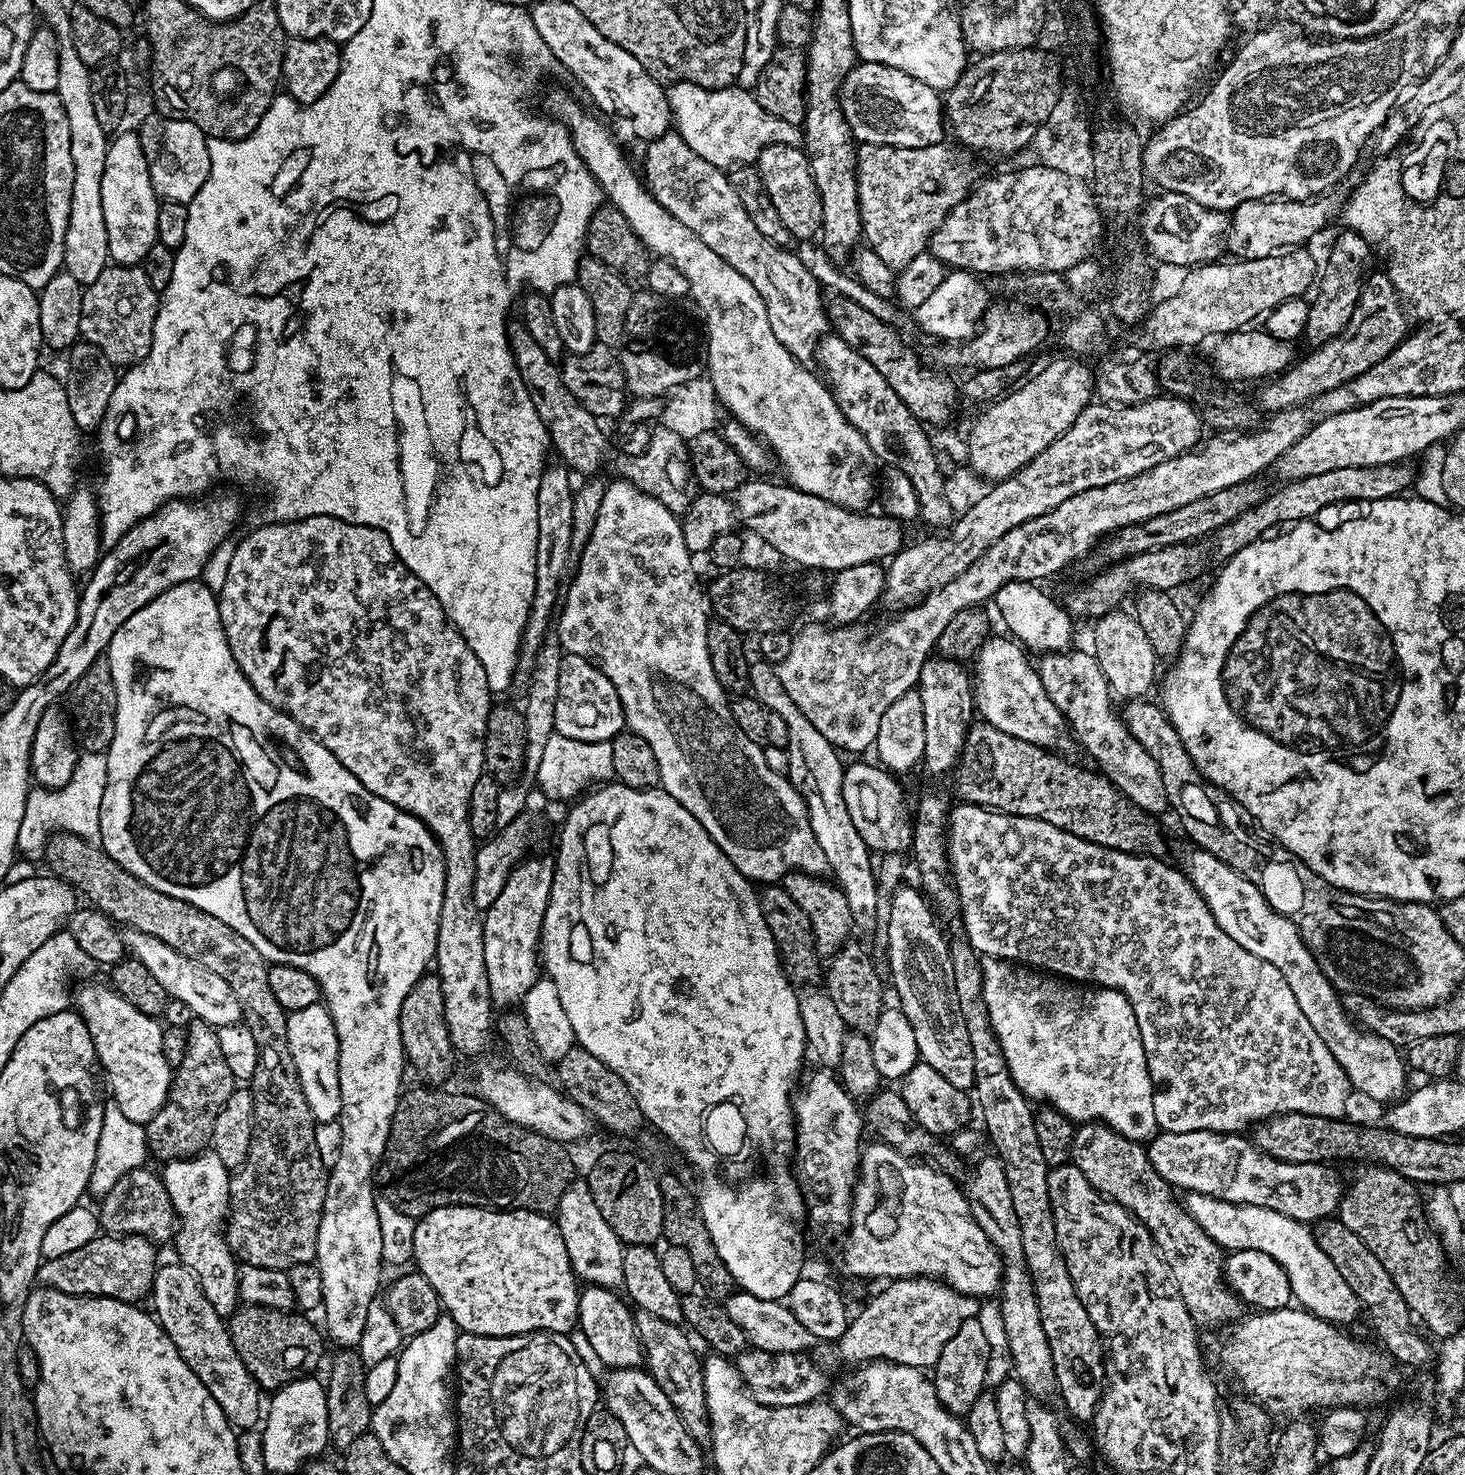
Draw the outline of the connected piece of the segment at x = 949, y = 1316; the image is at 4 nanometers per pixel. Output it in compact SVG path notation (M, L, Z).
M912 1277L910 1279L900 1279L889 1281L883 1288L885 1288L882 1292L878 1293L872 1301L869 1302L868 1305L865 1306L864 1309L861 1310L860 1313L853 1315L851 1317L848 1329L844 1331L842 1334L842 1338L838 1342L838 1348L840 1348L840 1356L844 1360L849 1360L849 1365L859 1366L862 1364L867 1364L873 1361L886 1361L891 1362L893 1364L898 1365L906 1365L914 1368L919 1368L921 1370L928 1370L932 1367L935 1367L935 1364L938 1358L941 1357L942 1346L946 1344L954 1336L955 1331L962 1326L962 1323L975 1319L979 1314L981 1304L975 1297L972 1296L964 1296L958 1291L954 1291L952 1288L949 1288L947 1284L935 1277Z

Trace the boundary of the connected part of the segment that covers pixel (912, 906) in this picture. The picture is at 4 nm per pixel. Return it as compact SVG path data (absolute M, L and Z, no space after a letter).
M901 886L894 893L886 919L888 968L892 971L892 984L900 999L898 1007L906 1014L910 1026L914 1026L920 1060L934 1066L950 1086L968 1090L976 1083L974 1046L970 1046L970 1030L966 1030L966 1018L962 1018L962 1006L954 986L952 949L949 941L944 941L931 910L919 887Z

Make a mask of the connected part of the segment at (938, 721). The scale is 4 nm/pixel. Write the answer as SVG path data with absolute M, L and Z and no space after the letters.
M939 654L933 655L922 666L918 691L925 719L925 752L922 768L932 776L951 773L959 760L966 734L974 723L974 680L963 663Z

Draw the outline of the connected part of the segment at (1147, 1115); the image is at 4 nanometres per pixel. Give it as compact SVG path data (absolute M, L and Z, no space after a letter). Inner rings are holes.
M985 956L979 961L978 971L982 982L982 994L984 1005L988 1011L988 1021L1002 1046L1002 1054L1006 1058L1006 1066L1010 1070L1010 1078L1018 1086L1018 1090L1029 1101L1043 1102L1051 1108L1056 1108L1064 1116L1073 1122L1099 1122L1106 1127L1113 1128L1126 1139L1139 1142L1148 1142L1156 1136L1158 1129L1154 1118L1154 1094L1152 1093L1152 1079L1148 1077L1146 1066L1146 1054L1142 1046L1142 1038L1138 1030L1138 1018L1134 1018L1134 1010L1130 1002L1117 988L1101 988L1099 986L1081 986L1076 982L1069 982L1063 978L1057 978L1051 974L1045 974L1040 970L1033 970L1028 966L1021 966L1011 960L1000 960L997 956Z

